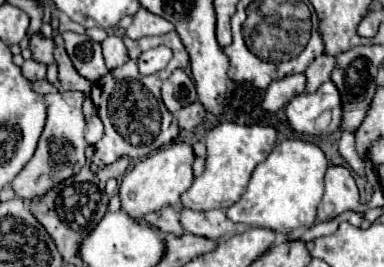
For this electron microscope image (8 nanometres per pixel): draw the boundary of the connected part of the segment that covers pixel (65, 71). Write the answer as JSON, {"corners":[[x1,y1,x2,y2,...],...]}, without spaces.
{"corners":[[56,47,54,49,54,59,58,63,60,91,80,91,80,93,84,93,84,97,88,97,92,83,74,69,74,65,72,65,70,57,66,55,64,47]]}

